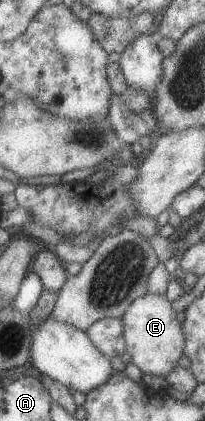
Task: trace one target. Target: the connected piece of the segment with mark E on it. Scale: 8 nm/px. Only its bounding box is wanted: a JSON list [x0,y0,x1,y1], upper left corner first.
[122,293,184,376]

